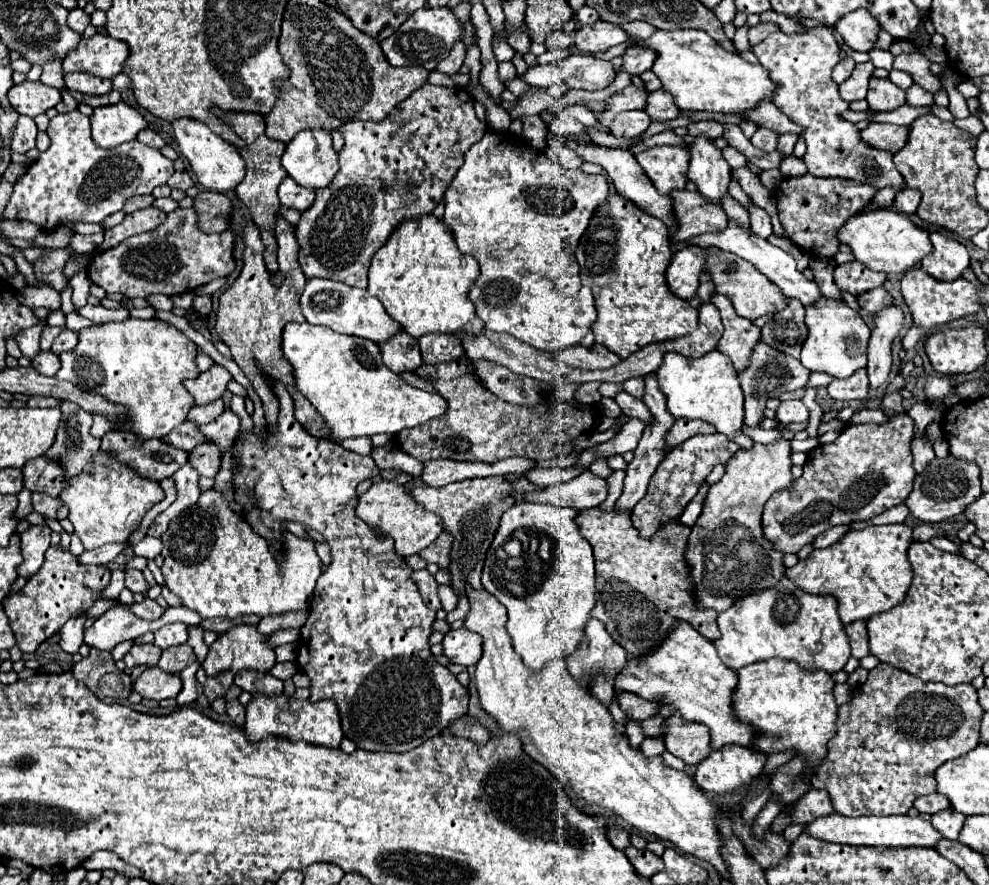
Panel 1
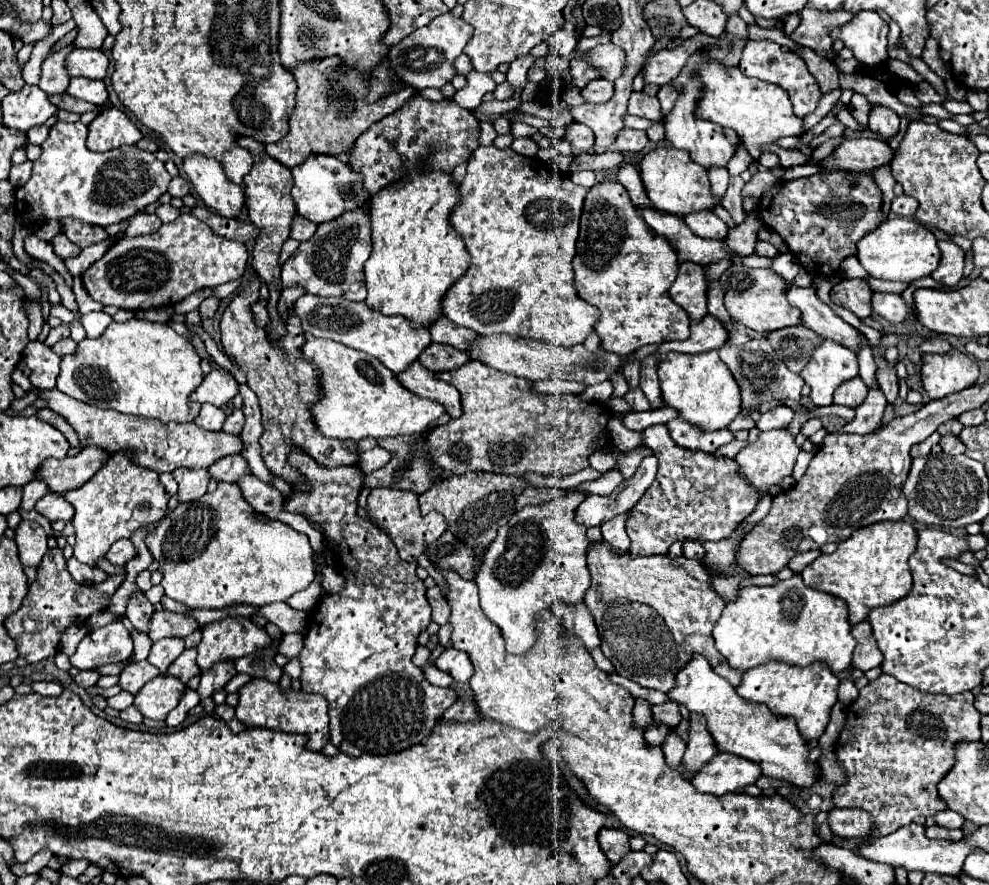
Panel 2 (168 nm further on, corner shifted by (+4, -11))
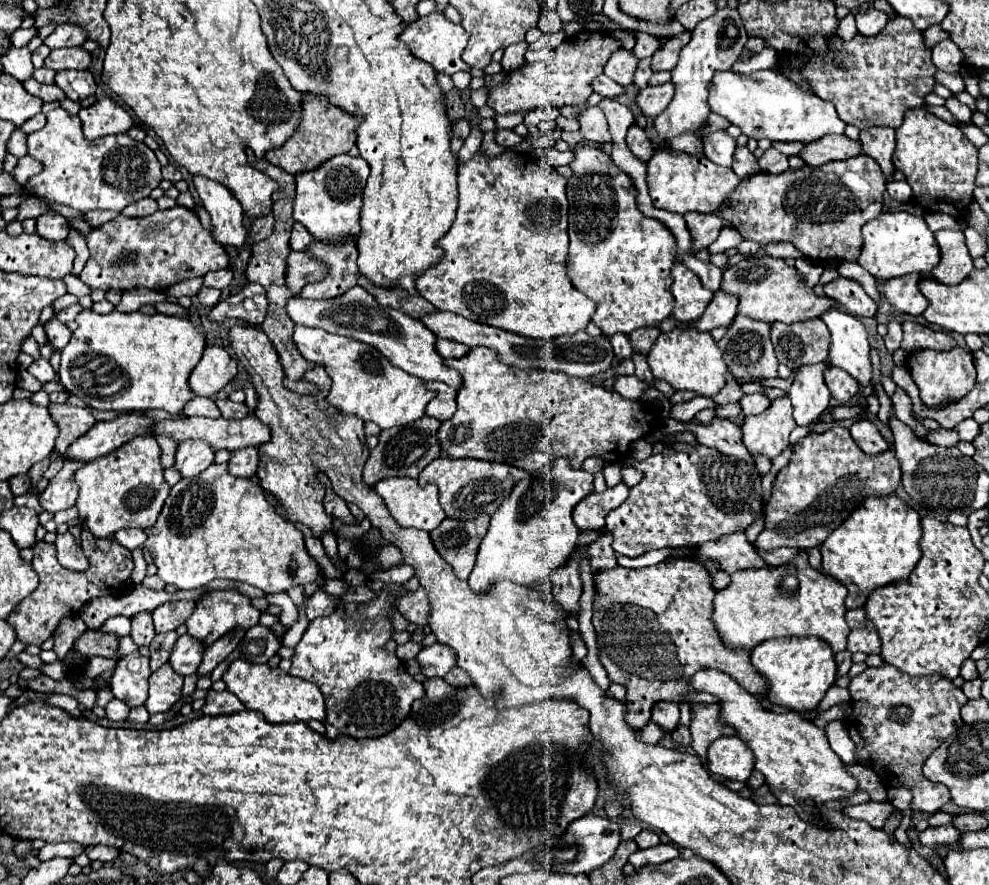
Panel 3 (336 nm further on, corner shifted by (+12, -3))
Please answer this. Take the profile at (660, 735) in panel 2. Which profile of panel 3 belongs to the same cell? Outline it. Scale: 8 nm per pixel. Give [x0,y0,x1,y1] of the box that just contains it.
[592,558,764,730]

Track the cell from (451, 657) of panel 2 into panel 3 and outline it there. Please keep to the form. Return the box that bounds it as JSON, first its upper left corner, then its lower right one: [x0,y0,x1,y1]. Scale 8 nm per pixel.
[416,642,456,678]

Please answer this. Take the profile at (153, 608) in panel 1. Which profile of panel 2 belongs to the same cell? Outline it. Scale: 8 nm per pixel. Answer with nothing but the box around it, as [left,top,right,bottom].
[150,610,200,642]

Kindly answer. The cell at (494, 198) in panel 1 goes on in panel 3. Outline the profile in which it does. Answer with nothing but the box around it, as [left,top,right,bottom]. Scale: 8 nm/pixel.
[418,150,596,338]

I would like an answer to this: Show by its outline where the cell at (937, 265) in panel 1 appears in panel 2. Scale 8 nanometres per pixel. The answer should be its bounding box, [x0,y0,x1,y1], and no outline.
[932,240,964,288]

